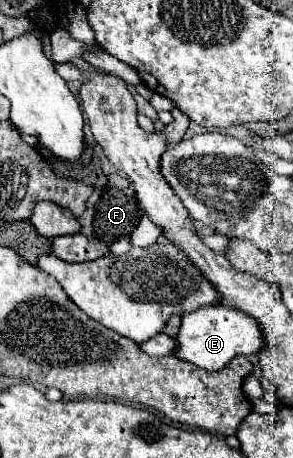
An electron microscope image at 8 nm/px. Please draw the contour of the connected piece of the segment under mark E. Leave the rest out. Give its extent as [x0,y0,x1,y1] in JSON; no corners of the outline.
[174,304,264,370]

